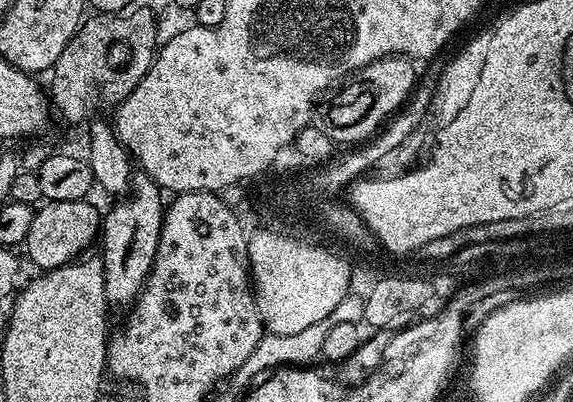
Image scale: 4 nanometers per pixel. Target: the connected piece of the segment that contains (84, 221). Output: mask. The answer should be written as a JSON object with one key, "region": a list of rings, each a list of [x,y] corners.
{"region":[[[60,200],[39,205],[32,216],[32,228],[24,243],[24,251],[39,271],[45,272],[66,266],[81,259],[90,245],[97,243],[102,229],[103,215],[90,200]]]}

